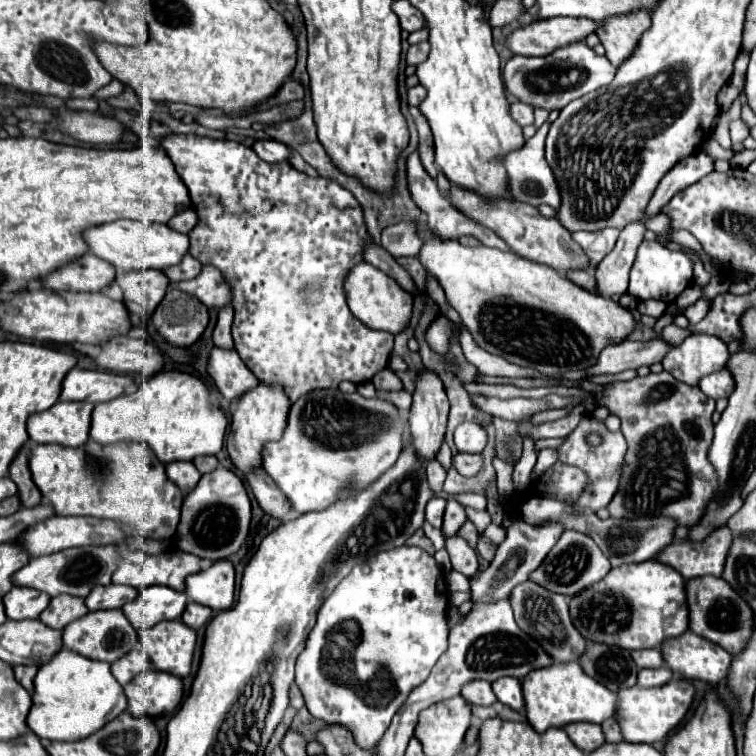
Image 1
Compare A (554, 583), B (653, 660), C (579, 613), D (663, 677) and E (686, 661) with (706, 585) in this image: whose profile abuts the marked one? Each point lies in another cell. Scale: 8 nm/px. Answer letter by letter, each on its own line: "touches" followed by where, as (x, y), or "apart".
A: apart
B: apart
C: touches (686, 605)
D: apart
E: touches (712, 641)

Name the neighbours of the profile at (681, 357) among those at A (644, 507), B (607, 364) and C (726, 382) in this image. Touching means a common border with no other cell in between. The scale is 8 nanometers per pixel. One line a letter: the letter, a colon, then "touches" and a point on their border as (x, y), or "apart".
A: touches (679, 380)
B: touches (666, 354)
C: touches (710, 374)

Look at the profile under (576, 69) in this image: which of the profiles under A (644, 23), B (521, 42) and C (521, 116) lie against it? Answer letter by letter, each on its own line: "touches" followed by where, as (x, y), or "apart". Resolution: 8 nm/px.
A: touches (610, 61)
B: touches (550, 52)
C: touches (526, 103)

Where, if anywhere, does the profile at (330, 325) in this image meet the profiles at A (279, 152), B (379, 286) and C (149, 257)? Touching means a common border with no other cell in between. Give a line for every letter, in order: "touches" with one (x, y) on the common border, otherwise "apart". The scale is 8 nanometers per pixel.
A: touches (265, 160)
B: touches (353, 313)
C: touches (188, 243)

